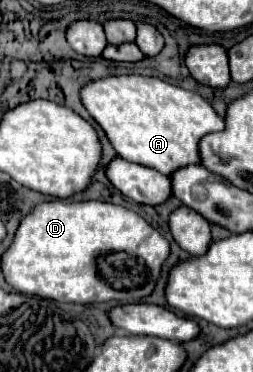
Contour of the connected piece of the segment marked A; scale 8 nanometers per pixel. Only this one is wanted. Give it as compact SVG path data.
M122 74L122 76L106 76L92 80L80 88L80 102L88 110L88 114L96 120L96 124L104 130L108 142L112 144L112 148L120 158L154 168L166 176L178 170L180 166L198 164L200 162L198 140L208 132L218 132L224 128L224 120L200 94L172 86L156 76Z

